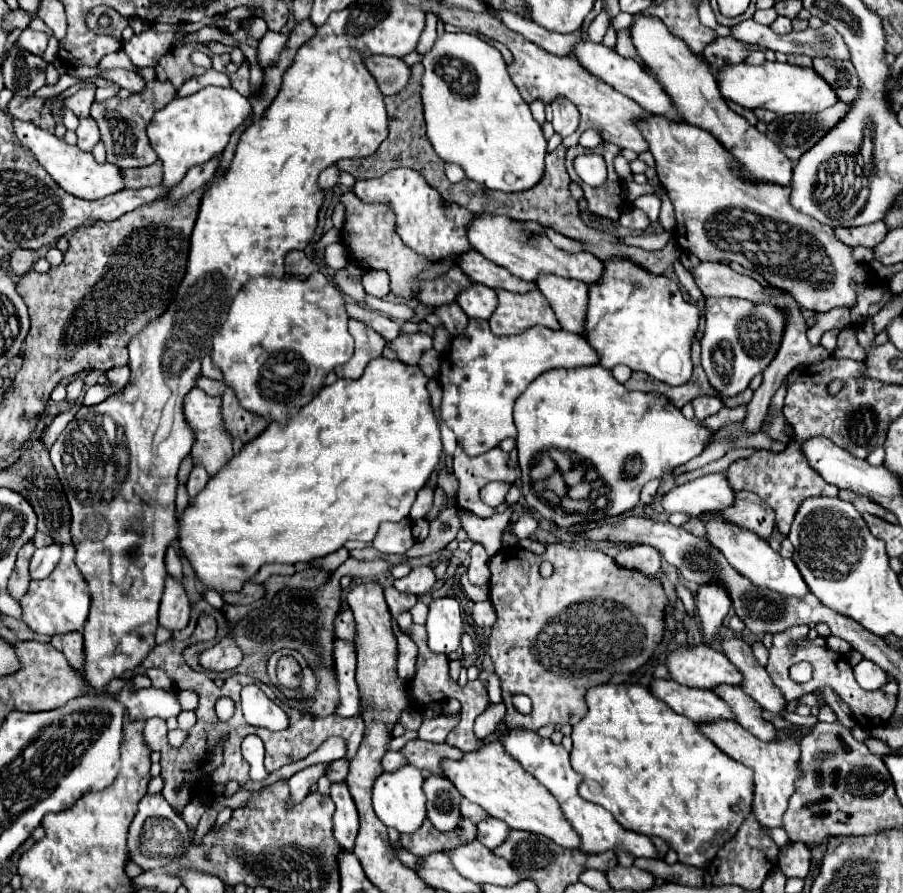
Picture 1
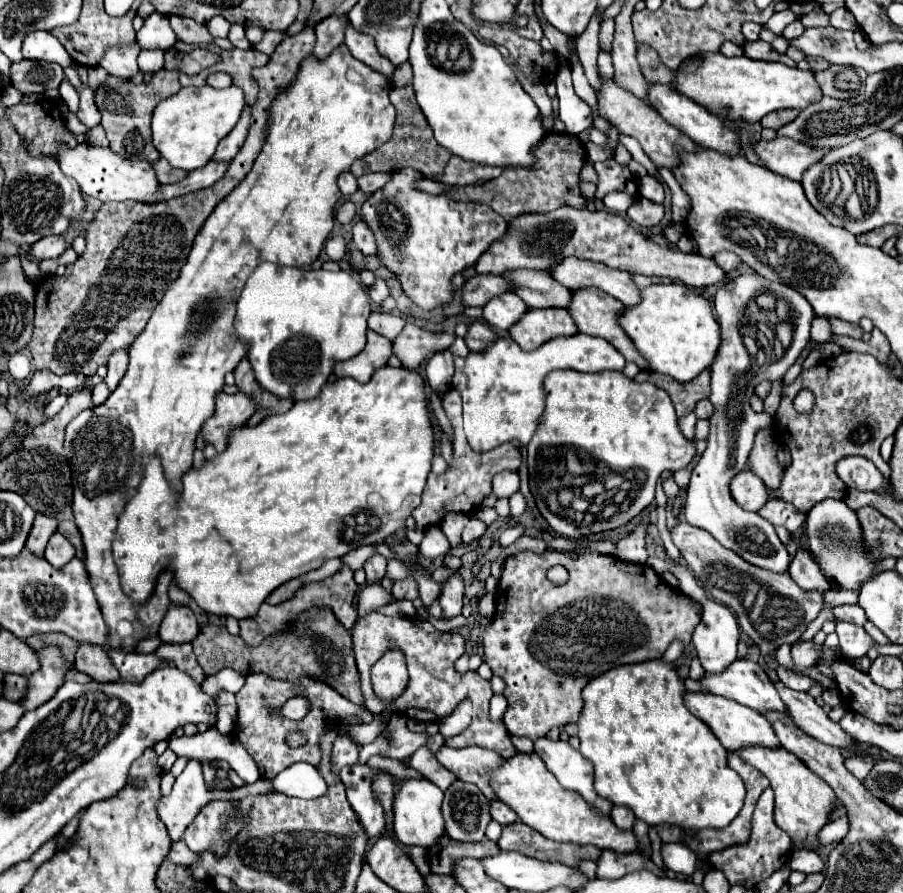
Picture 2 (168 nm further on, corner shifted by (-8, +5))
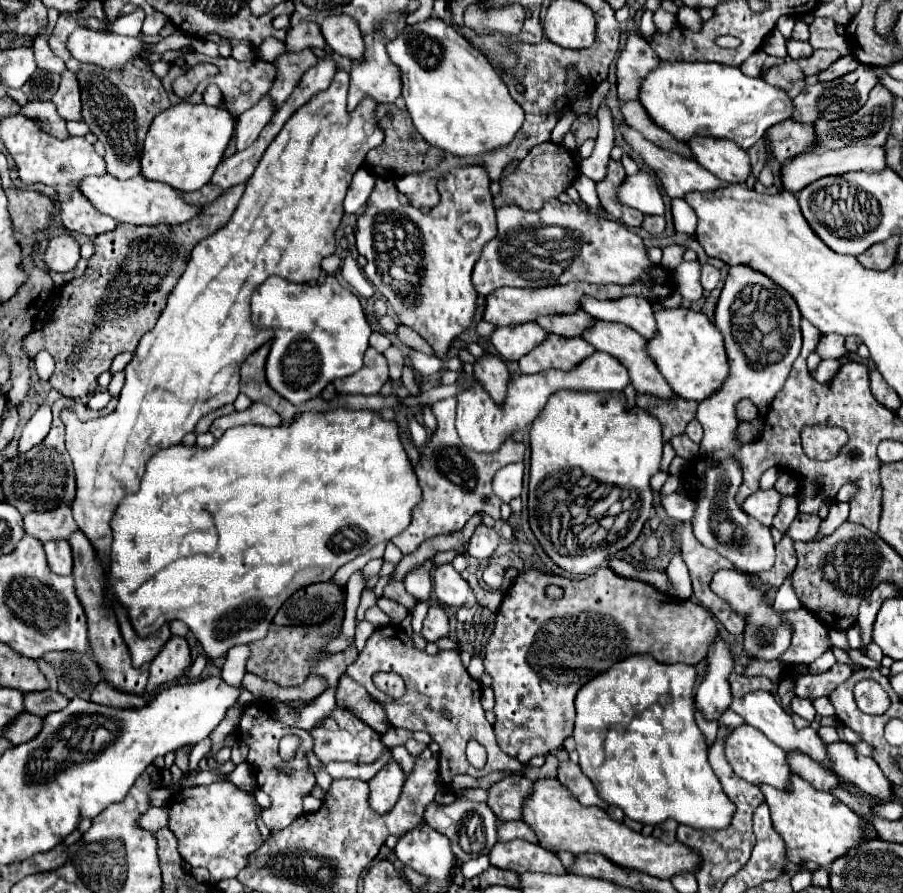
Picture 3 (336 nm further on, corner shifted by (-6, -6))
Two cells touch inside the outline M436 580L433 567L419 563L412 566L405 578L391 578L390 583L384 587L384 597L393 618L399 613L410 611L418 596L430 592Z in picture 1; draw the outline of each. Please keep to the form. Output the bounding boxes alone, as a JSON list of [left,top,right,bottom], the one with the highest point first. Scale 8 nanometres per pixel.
[[390,565,436,598],[384,583,417,618]]

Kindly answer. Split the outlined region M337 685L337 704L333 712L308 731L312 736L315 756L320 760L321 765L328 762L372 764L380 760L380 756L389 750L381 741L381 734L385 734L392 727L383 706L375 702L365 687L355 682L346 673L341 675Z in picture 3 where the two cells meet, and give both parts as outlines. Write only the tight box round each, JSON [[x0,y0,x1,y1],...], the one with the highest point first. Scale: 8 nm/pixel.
[[336,673,392,734],[308,704,388,765]]

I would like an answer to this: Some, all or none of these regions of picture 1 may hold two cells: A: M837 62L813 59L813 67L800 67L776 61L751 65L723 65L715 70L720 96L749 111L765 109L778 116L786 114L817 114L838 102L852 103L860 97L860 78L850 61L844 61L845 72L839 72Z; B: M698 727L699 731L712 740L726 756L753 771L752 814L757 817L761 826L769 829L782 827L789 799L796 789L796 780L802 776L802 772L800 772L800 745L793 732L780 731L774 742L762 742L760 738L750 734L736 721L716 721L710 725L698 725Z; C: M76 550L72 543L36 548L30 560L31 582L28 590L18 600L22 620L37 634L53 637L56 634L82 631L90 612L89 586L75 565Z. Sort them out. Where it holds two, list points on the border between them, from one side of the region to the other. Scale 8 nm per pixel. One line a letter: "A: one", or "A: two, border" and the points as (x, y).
A: two, border (813, 67), (816, 73), (832, 89), (837, 100)
B: one
C: two, border (62, 545), (59, 563), (52, 571), (43, 578), (32, 579)

